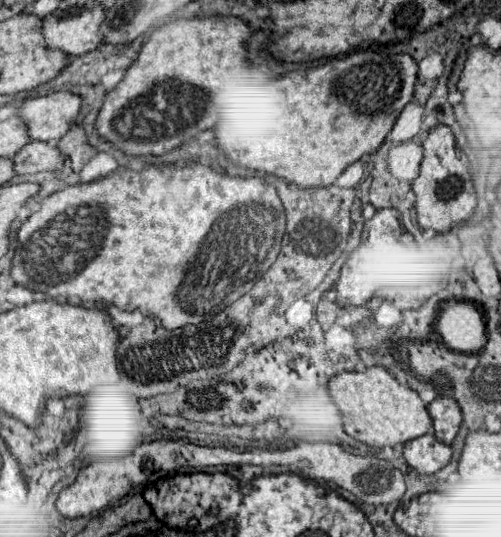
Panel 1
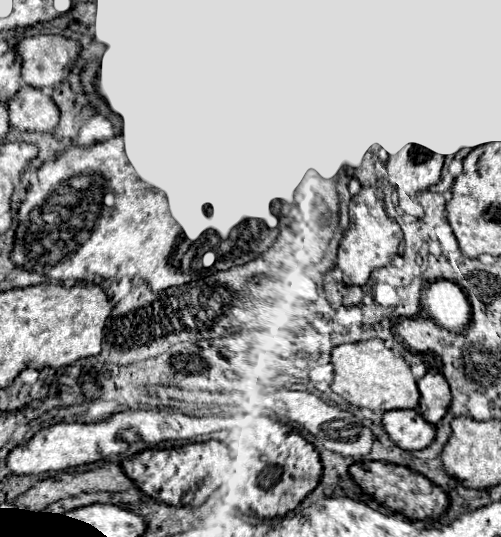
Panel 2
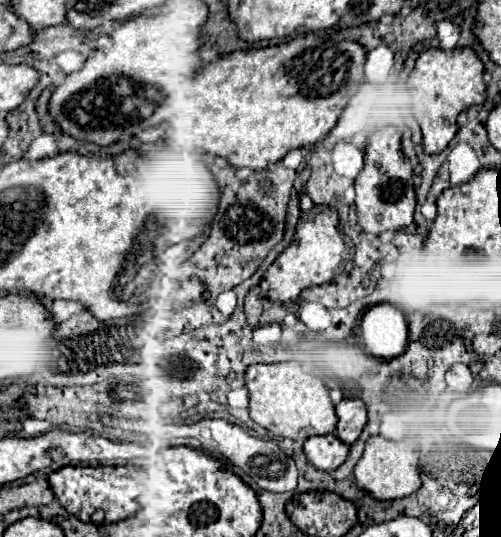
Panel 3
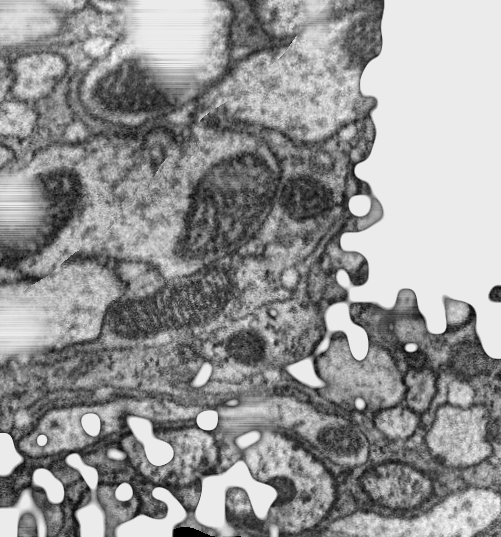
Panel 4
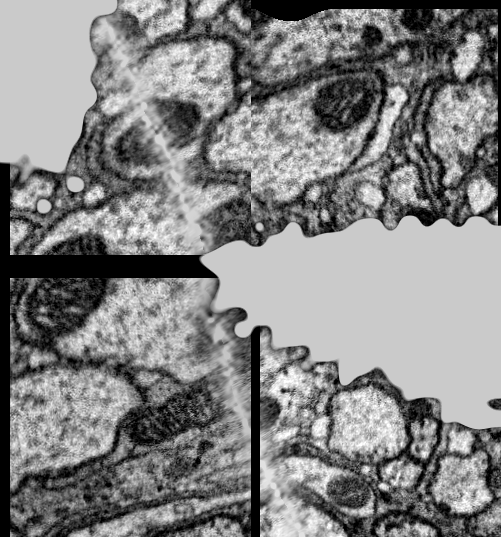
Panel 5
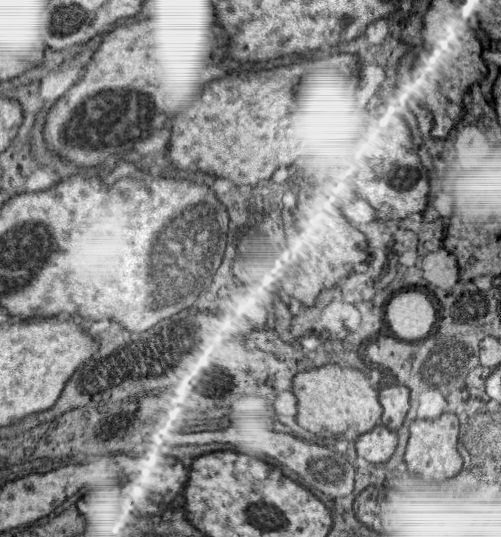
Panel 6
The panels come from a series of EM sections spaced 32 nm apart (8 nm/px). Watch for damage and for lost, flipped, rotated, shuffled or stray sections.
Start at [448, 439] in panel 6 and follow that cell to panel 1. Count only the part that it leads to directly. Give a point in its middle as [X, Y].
[493, 462]

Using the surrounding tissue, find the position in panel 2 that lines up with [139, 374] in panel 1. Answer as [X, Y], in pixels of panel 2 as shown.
[120, 342]

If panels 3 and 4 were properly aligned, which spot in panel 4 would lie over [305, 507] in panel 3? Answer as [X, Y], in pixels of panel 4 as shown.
[377, 479]

